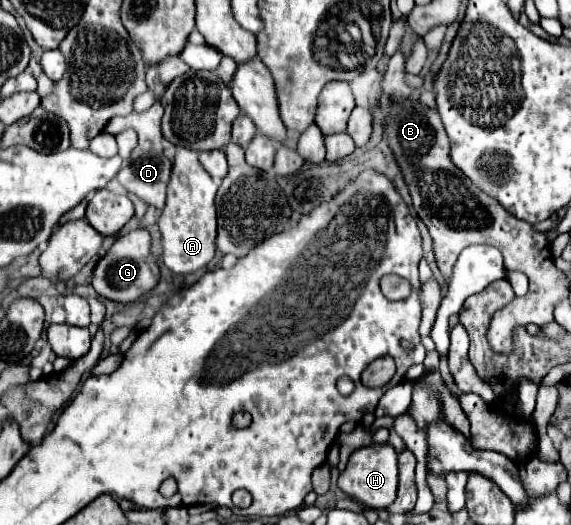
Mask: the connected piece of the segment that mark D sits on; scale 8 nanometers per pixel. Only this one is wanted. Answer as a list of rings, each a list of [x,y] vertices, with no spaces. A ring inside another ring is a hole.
[[[155,103],[151,109],[143,111],[143,113],[131,113],[127,117],[123,117],[123,127],[133,127],[139,135],[139,143],[133,149],[133,155],[129,157],[129,163],[121,167],[121,171],[117,173],[119,183],[135,193],[139,199],[143,199],[145,203],[163,209],[165,207],[165,191],[169,185],[169,175],[171,175],[171,161],[165,157],[163,153],[163,135],[161,135],[161,115],[163,115],[163,107],[161,103]]]

